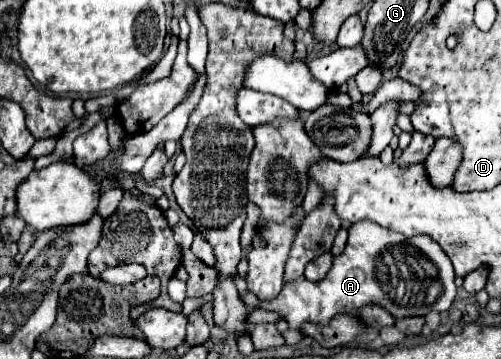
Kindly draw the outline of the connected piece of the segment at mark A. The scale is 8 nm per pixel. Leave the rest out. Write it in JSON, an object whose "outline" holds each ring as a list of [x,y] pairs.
{"outline":[[[361,220],[351,224],[349,228],[349,242],[343,250],[343,254],[333,258],[333,266],[329,274],[321,282],[309,282],[305,278],[299,278],[295,282],[289,282],[283,286],[281,294],[271,302],[259,302],[259,308],[263,310],[275,310],[281,312],[289,328],[299,328],[303,322],[329,322],[335,314],[349,314],[365,304],[377,304],[383,306],[387,312],[391,312],[395,318],[407,318],[407,316],[427,316],[429,312],[445,312],[455,300],[455,282],[453,282],[453,266],[441,246],[433,242],[429,236],[413,236],[407,240],[403,234],[381,228],[379,224],[371,220]]]}

